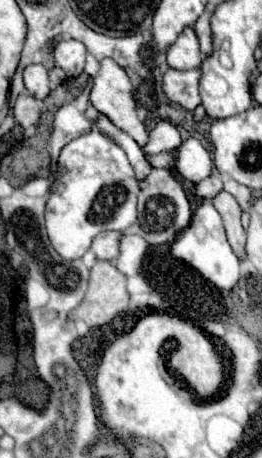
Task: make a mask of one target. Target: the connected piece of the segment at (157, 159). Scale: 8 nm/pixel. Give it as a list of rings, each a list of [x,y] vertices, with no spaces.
[[[160,152],[156,156],[146,156],[146,160],[152,168],[168,168],[168,172],[172,174],[176,170],[176,156],[172,152]]]

